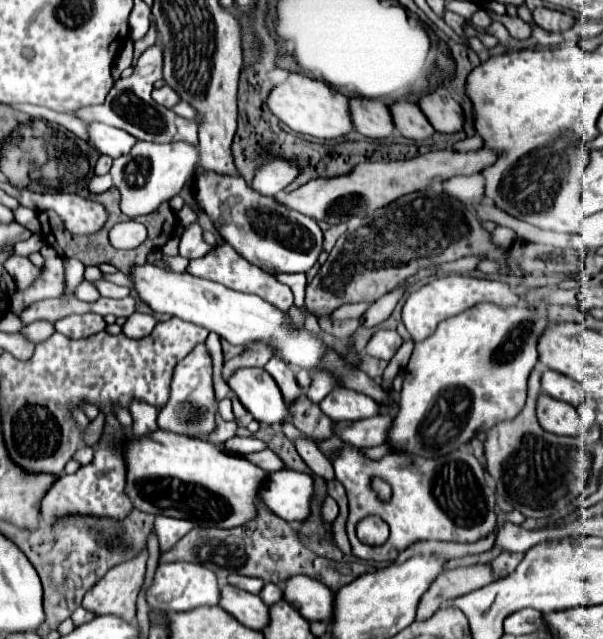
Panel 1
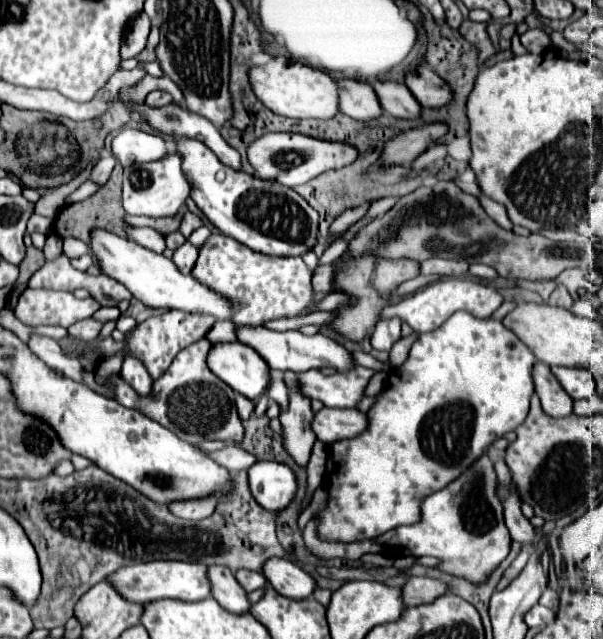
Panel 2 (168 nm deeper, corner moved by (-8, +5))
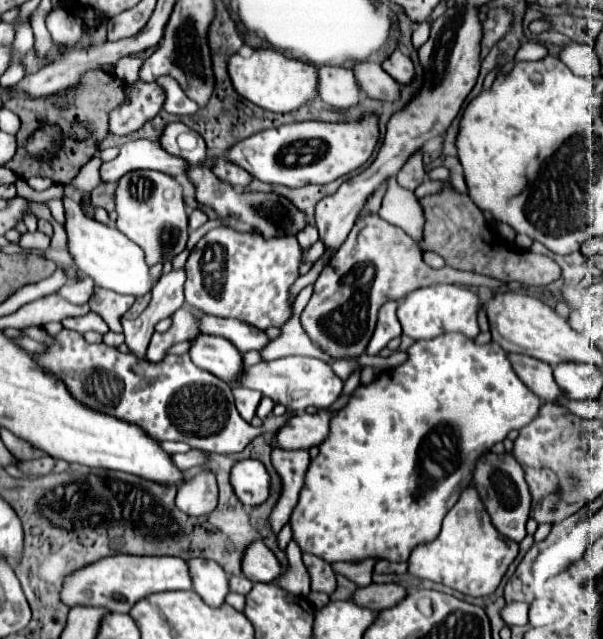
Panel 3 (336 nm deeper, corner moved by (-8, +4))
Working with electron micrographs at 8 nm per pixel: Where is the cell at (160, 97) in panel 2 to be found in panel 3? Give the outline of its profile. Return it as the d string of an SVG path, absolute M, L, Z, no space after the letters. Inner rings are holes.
M137 81L133 83L135 91L131 91L131 99L125 101L111 113L111 133L127 135L137 131L145 121L153 119L165 103L165 91L157 83Z

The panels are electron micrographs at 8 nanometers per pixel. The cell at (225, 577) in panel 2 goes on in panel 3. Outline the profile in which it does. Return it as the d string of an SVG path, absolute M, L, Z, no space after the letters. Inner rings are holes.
M191 559L187 563L191 567L191 579L195 583L193 591L201 595L203 601L211 607L225 605L225 599L229 595L229 577L225 575L223 567L207 559Z

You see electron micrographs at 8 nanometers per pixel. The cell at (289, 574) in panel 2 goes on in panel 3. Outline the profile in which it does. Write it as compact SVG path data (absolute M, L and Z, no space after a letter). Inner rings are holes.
M255 541L243 557L243 575L253 583L275 583L283 575L283 567L263 541Z

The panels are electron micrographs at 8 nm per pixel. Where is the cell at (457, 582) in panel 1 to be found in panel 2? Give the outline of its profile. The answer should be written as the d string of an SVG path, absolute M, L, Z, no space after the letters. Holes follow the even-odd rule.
M409 578L403 584L403 604L405 606L419 606L419 604L429 604L437 596L445 594L447 586L439 580L433 578Z

